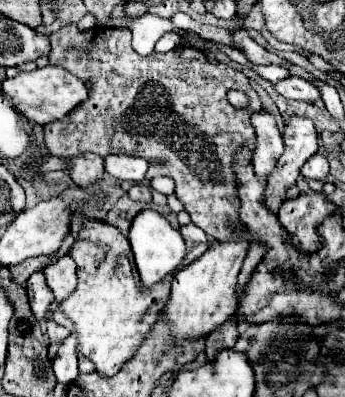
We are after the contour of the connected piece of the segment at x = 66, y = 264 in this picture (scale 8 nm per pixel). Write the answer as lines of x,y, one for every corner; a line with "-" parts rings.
63,256
57,264
51,264
49,268
45,268
43,274
45,274
47,284
49,284
51,292
55,294
55,302
57,302
53,320
71,330
73,322
69,322
69,318
65,314
61,314
61,302
65,302
65,298
69,298
69,294
73,294
73,290
77,288
77,266
75,266
73,258

